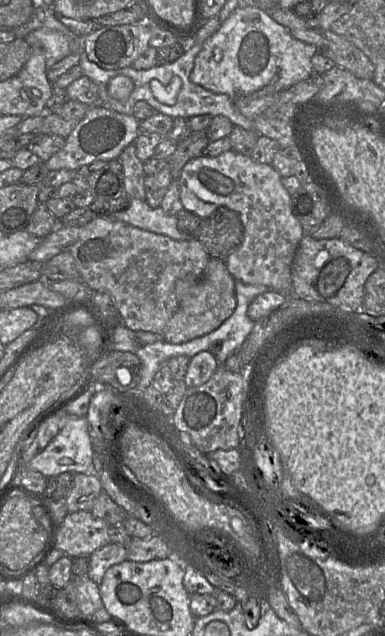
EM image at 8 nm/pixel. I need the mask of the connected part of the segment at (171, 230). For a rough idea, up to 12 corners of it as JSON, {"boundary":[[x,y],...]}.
{"boundary":[[132,198],[108,216],[177,241],[195,235],[178,229],[176,216]]}

